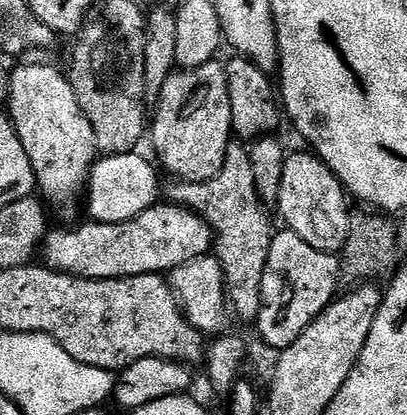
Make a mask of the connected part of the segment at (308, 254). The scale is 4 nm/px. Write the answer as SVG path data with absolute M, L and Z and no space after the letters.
M282 228L275 233L268 252L268 264L262 281L262 307L256 327L274 352L286 350L301 336L304 328L325 312L334 301L340 279L340 262L333 253L318 251L302 240L292 229Z

